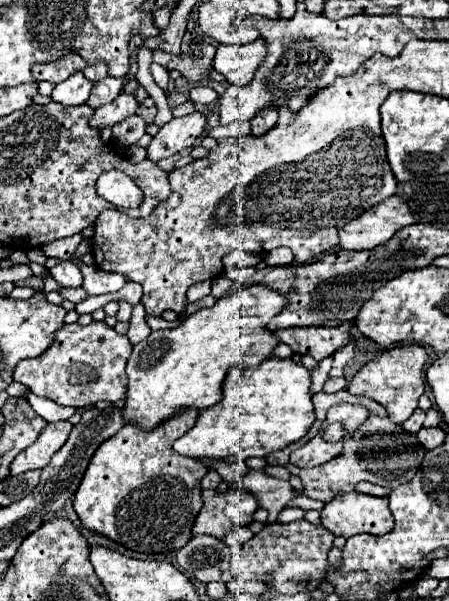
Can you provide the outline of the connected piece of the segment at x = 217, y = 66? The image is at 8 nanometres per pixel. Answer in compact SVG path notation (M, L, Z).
M258 38L256 42L244 46L224 46L220 44L214 56L214 70L220 72L230 84L246 86L254 78L262 60L268 56L268 44Z

